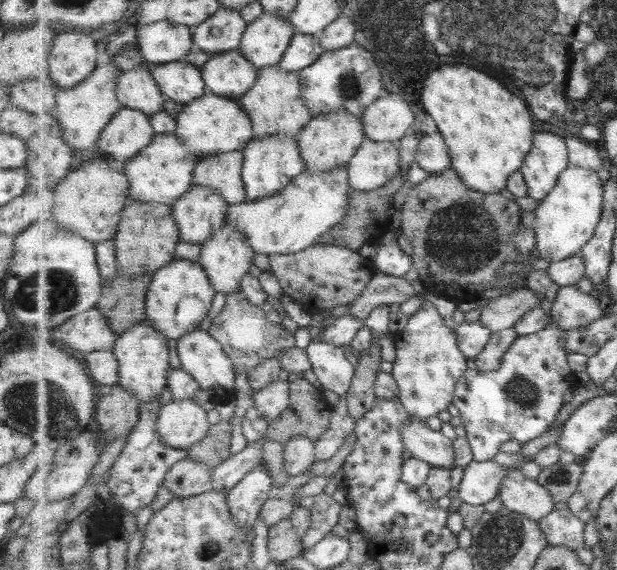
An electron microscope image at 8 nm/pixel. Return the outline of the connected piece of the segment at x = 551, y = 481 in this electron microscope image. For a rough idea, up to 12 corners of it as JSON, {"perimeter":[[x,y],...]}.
{"perimeter":[[574,460],[543,467],[536,480],[555,502],[576,492],[582,463]]}

